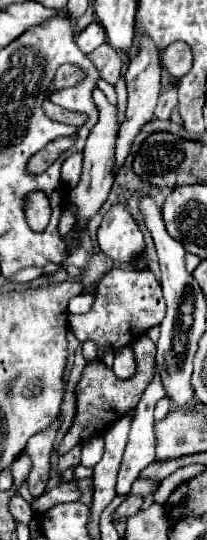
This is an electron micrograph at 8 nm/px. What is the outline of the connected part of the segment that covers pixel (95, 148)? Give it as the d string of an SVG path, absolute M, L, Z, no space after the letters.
M99 88L93 90L93 100L95 100L95 104L99 108L99 120L93 126L93 130L91 130L87 142L85 142L85 148L83 148L81 180L69 192L69 200L75 206L75 224L73 224L73 240L71 240L73 246L81 244L81 234L85 232L89 220L101 210L103 202L109 196L111 184L115 180L115 176L113 176L113 154L115 154L115 138L117 138L117 120L115 120L117 108L113 104L109 104L109 100L105 98L105 94Z

